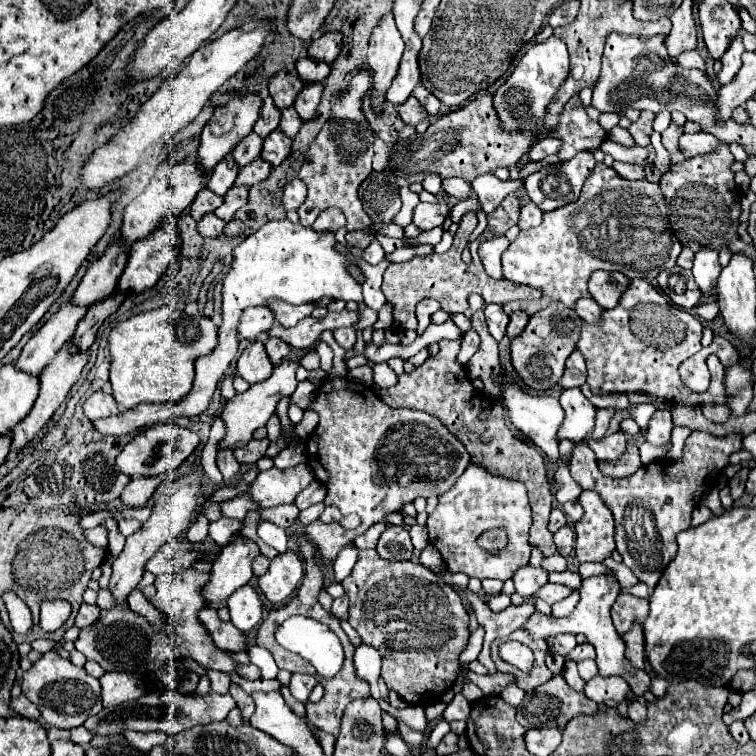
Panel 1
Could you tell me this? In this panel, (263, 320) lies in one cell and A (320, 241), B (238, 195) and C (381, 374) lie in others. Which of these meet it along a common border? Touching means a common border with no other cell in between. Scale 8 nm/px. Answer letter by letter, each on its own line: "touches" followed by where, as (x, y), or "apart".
A: touches (241, 315)
B: apart
C: apart

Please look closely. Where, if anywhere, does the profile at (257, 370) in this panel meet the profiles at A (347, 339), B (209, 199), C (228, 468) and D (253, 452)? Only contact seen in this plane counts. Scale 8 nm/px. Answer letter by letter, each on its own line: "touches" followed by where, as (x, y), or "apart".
A: apart
B: apart
C: apart
D: apart

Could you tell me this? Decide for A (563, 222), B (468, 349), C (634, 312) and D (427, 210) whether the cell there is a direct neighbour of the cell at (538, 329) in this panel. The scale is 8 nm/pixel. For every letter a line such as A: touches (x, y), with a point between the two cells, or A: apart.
A: touches (550, 302)
B: apart
C: touches (579, 335)
D: apart

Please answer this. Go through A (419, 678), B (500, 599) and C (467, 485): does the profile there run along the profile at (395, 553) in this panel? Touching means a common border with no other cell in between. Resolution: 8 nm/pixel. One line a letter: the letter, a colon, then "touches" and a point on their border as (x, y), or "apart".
A: touches (389, 559)
B: apart
C: apart

